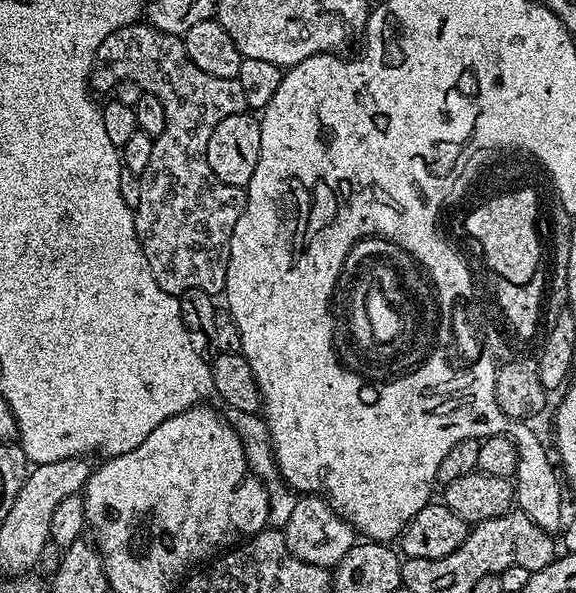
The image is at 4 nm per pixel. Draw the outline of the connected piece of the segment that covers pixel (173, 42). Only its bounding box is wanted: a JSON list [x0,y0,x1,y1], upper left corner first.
[90,21,247,296]

